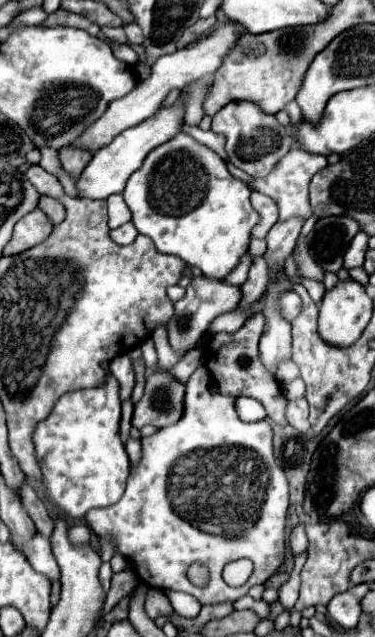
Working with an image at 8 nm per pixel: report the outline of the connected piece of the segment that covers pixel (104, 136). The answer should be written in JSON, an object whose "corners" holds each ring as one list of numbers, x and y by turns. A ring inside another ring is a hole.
{"corners":[[229,21,229,23,223,23,219,29,211,31,209,37,203,37,197,43,191,43,191,45,187,45,183,49,177,49,171,55,159,57,153,63,153,67,151,67,151,77,145,79,145,81,139,81,137,87,135,87,135,91,131,91,125,97,113,101,109,105,109,109,103,113,103,117,99,121,95,121,91,127,87,127,87,131,83,131,83,135,79,137,79,141,73,143,73,145,87,147,89,151,95,153,103,145,111,143,113,137,119,135,121,131,125,131,129,127,135,127,141,121,145,121,147,117,155,115,161,109,161,103,163,103,163,99,167,97,167,93,171,89,183,89,185,85,191,85,191,83,195,83,201,77,213,75,221,67,223,59,229,55,231,47,235,47,235,43,239,41,239,37,243,33,247,33,247,31,243,31,243,27,239,27,237,23]]}

